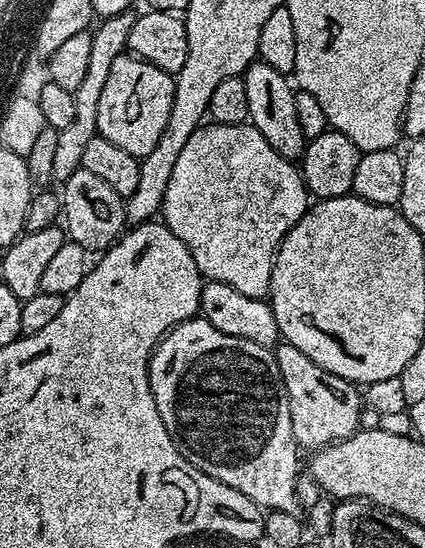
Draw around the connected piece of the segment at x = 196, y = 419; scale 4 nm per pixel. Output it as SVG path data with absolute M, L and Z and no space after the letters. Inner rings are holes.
M197 316L180 322L173 330L161 338L152 351L152 358L148 361L148 379L150 380L150 392L154 396L154 404L158 408L158 416L162 416L162 424L166 424L166 432L174 440L178 452L194 468L198 468L206 476L242 492L242 496L250 496L254 504L258 504L265 511L281 510L296 514L301 509L296 499L296 476L298 467L296 467L296 437L292 434L292 425L290 424L290 404L286 396L286 388L282 384L282 376L278 372L275 353L269 347L262 344L254 344L250 340L242 340L238 336L226 336L214 328L203 316Z

